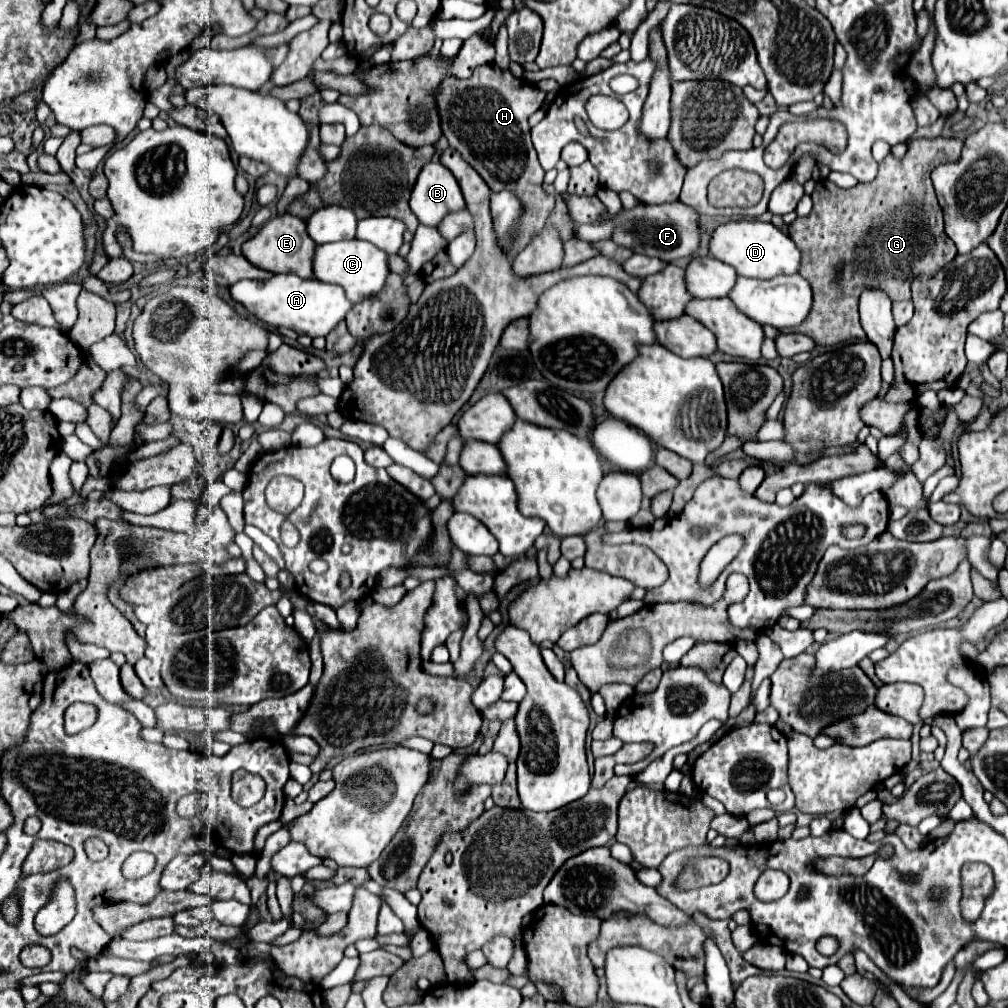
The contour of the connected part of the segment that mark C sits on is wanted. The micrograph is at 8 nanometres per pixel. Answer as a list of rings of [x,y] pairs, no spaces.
[[[358,238],[332,242],[332,244],[320,244],[314,250],[312,272],[314,272],[316,280],[342,286],[346,292],[346,298],[352,304],[358,304],[364,298],[368,298],[384,288],[384,282],[388,276],[388,256],[382,250],[378,250],[376,246],[372,246],[364,240],[358,240]]]

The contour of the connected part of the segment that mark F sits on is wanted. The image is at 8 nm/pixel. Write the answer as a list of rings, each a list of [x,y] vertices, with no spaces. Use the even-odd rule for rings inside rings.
[[[680,200],[672,204],[636,204],[632,210],[622,208],[614,220],[612,242],[624,246],[636,254],[646,254],[650,258],[660,258],[664,262],[672,262],[684,256],[692,256],[700,244],[698,232],[698,212],[684,206]]]

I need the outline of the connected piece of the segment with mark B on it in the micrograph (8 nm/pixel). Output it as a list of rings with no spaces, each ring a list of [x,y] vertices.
[[[428,162],[418,174],[410,208],[424,226],[438,226],[446,214],[462,210],[466,204],[452,172],[440,162]]]

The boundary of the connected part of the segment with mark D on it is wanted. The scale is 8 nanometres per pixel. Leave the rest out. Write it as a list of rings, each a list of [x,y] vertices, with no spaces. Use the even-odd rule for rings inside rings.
[[[732,220],[726,224],[720,224],[708,242],[710,256],[716,260],[722,260],[724,264],[732,266],[738,276],[746,278],[774,278],[780,274],[794,274],[800,266],[800,250],[792,242],[790,236],[782,234],[774,224],[770,222],[758,222],[758,220]]]

